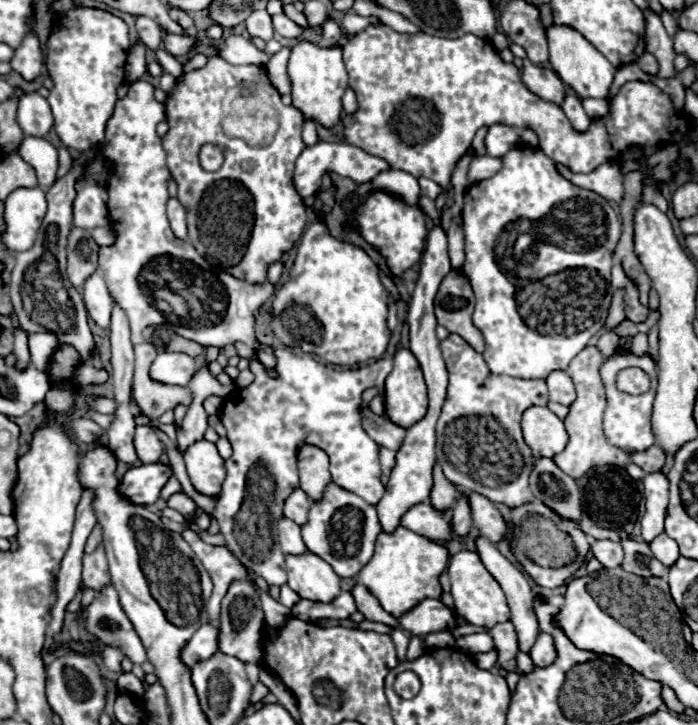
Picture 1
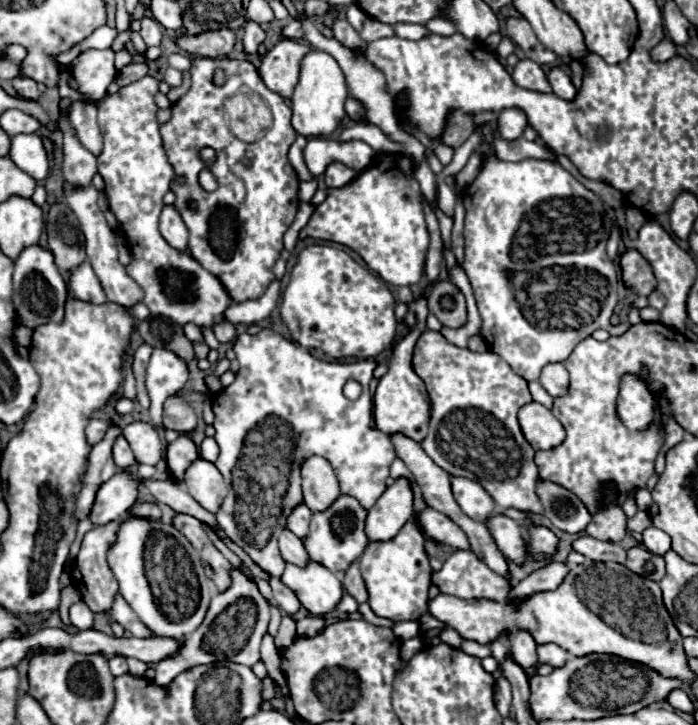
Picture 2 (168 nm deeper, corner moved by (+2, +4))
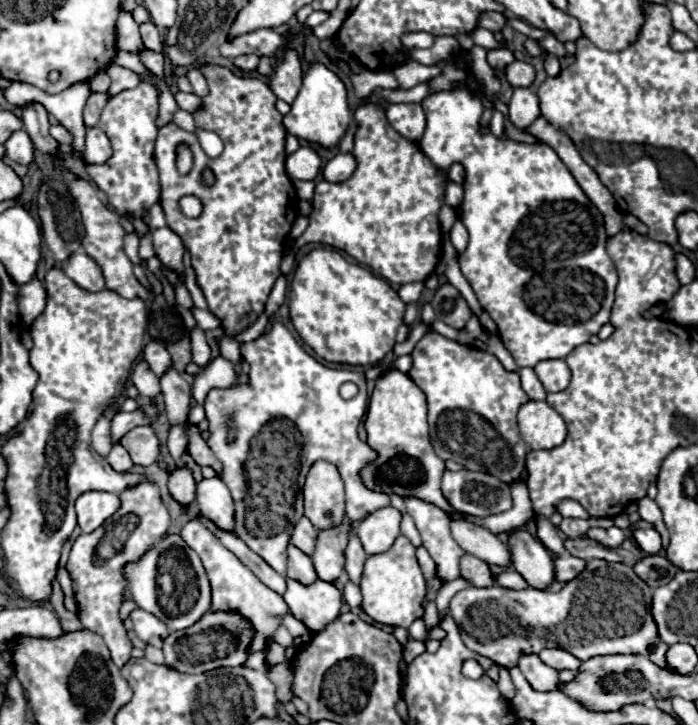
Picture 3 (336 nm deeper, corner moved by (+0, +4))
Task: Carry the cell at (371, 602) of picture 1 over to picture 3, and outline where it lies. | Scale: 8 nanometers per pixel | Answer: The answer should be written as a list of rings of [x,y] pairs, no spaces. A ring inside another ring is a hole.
[[[356,535],[350,537],[350,543],[346,547],[346,573],[350,577],[350,581],[354,585],[360,583],[360,577],[362,577],[362,569],[364,569],[364,561],[366,561],[368,553],[364,551],[360,539]]]

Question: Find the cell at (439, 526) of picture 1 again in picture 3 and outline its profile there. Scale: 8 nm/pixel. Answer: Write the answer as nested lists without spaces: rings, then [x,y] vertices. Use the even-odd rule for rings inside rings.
[[[464,519],[450,521],[450,533],[454,541],[470,555],[484,559],[490,565],[510,565],[510,551],[508,547],[488,529],[474,525]]]

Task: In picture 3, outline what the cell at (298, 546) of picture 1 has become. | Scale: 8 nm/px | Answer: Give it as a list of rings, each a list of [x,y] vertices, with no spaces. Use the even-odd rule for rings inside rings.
[[[288,545],[288,573],[286,575],[304,583],[304,585],[318,579],[314,565],[312,565],[312,559],[304,551],[296,549],[294,545]]]

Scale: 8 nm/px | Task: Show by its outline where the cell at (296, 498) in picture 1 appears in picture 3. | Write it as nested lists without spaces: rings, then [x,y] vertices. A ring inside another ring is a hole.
[[[302,517],[294,531],[292,531],[292,539],[290,539],[292,545],[296,545],[298,549],[302,549],[306,555],[312,555],[314,551],[314,543],[316,543],[316,529],[314,525],[308,521],[308,517]]]

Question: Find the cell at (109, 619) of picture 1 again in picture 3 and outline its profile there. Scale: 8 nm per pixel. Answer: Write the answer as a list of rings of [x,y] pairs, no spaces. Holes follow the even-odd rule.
[[[134,609],[130,613],[130,621],[134,623],[134,633],[148,645],[154,647],[162,647],[164,639],[168,637],[168,627],[156,619],[154,615],[142,611],[142,609]]]

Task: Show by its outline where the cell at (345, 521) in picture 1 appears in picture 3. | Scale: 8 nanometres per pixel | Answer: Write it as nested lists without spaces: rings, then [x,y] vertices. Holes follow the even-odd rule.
[[[342,521],[336,529],[318,531],[312,563],[320,579],[336,581],[344,571],[344,549],[352,537],[352,523]]]

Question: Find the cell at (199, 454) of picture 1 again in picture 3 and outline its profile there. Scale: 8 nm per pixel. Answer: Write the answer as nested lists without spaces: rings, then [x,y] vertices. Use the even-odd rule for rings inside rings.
[[[202,479],[196,485],[196,503],[200,507],[200,513],[212,519],[218,527],[226,531],[234,529],[234,503],[222,479]]]

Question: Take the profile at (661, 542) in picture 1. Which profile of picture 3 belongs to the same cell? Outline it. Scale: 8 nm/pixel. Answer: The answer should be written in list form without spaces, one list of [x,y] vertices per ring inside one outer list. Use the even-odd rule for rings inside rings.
[[[636,529],[634,531],[634,537],[636,537],[636,543],[638,547],[648,553],[648,555],[656,555],[662,551],[662,539],[660,539],[660,533],[656,529]]]

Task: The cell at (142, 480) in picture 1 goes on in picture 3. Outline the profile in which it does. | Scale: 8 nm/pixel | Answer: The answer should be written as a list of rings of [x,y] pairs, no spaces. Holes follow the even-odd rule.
[[[104,491],[82,493],[76,501],[78,525],[82,527],[84,533],[92,533],[108,517],[112,517],[116,509],[120,509],[120,497],[116,493],[104,493]]]

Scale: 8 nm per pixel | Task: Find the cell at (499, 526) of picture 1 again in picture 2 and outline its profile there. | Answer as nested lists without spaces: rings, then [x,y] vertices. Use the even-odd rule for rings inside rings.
[[[502,513],[492,515],[486,521],[486,525],[488,525],[498,549],[506,555],[506,559],[514,561],[516,565],[522,565],[526,561],[526,541],[522,537],[520,525]]]

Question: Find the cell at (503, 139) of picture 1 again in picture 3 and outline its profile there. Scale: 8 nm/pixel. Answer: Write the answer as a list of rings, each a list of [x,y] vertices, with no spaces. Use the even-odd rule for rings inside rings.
[[[516,89],[508,107],[510,107],[510,121],[518,129],[528,129],[532,121],[540,115],[538,97],[532,89]]]

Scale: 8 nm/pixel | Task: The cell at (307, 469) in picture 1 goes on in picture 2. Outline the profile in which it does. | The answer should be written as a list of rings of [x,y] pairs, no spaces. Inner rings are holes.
[[[310,457],[302,465],[304,503],[312,513],[326,511],[338,497],[340,487],[334,469],[324,457]]]

